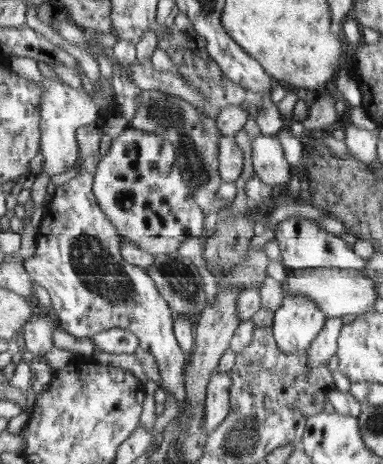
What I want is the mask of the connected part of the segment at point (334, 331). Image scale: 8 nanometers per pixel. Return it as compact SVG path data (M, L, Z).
M329 318L321 333L308 349L308 367L316 369L327 365L338 353L338 339L344 326L341 318Z

